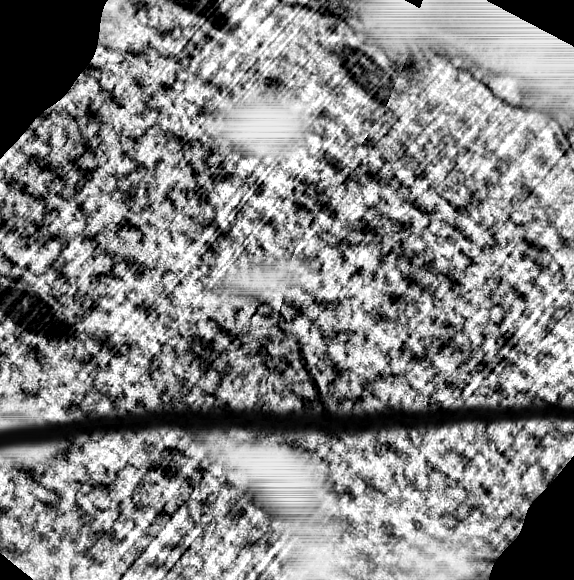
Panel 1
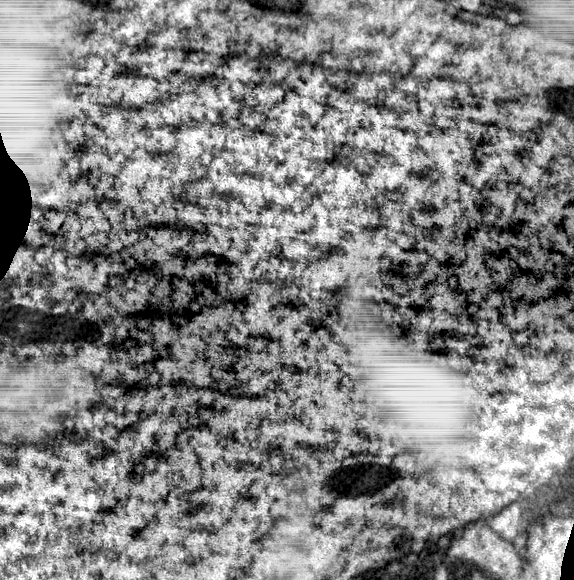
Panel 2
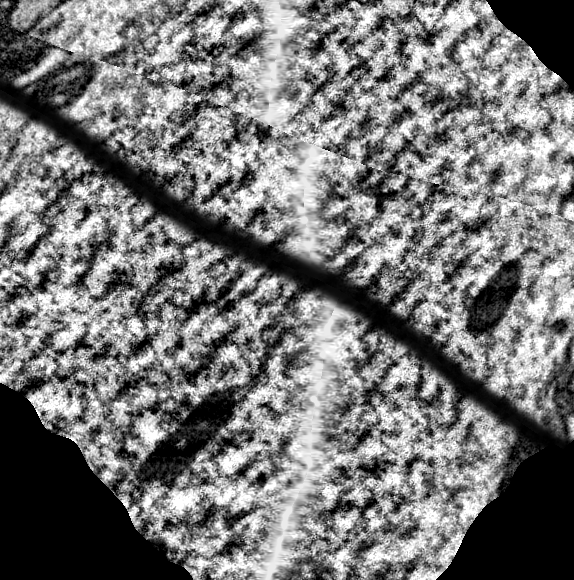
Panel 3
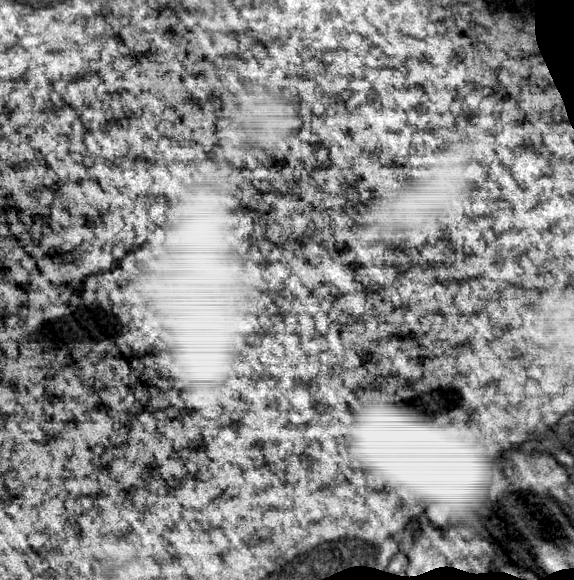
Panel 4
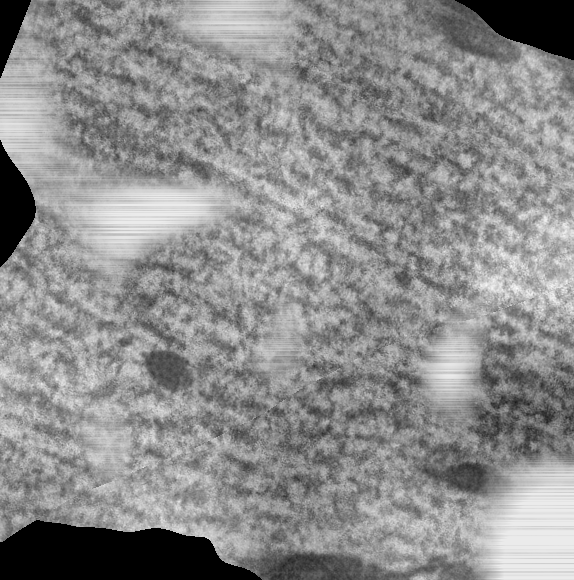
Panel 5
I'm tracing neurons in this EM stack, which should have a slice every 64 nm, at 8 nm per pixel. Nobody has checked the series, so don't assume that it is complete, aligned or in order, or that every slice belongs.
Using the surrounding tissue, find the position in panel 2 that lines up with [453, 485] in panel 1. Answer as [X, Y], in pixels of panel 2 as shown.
[490, 397]

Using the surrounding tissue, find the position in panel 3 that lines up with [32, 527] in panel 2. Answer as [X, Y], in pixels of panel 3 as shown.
[322, 563]

